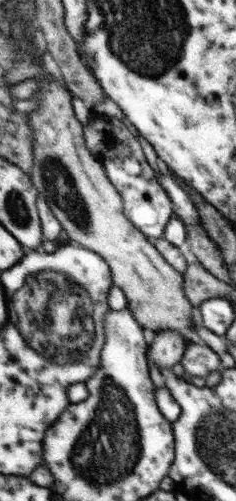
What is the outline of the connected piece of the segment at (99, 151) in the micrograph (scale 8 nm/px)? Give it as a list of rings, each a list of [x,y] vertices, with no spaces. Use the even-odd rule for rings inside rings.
[[[93,112],[89,124],[83,127],[89,151],[103,164],[108,178],[123,199],[127,219],[146,236],[161,238],[165,226],[175,213],[174,207],[162,183],[159,183],[155,172],[149,166],[141,144],[132,134],[129,125],[118,118]]]

